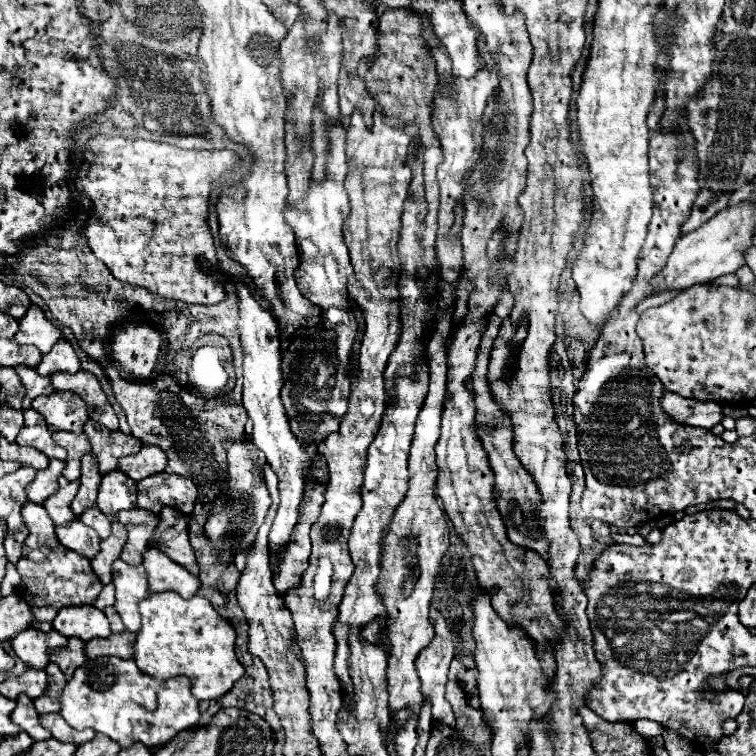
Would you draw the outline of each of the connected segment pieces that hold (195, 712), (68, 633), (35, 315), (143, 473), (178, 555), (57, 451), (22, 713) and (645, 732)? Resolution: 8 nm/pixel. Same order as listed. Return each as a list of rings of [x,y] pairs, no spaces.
[[[101,656],[99,660],[87,660],[83,666],[75,670],[61,696],[61,716],[75,730],[93,728],[121,744],[121,748],[129,748],[135,742],[143,742],[145,746],[163,746],[181,730],[193,728],[199,724],[199,702],[191,696],[191,680],[187,676],[175,676],[169,680],[155,680],[139,672],[135,660],[119,660],[111,656]]]
[[[69,606],[61,608],[53,620],[53,628],[65,638],[81,638],[89,642],[91,638],[107,638],[111,634],[107,616],[95,606]]]
[[[31,304],[27,316],[19,320],[19,332],[15,334],[15,340],[19,344],[33,344],[41,350],[41,354],[47,354],[59,338],[61,330],[55,324],[51,324],[43,310],[35,304]]]
[[[143,446],[135,456],[119,460],[119,470],[133,480],[143,480],[155,472],[163,472],[167,466],[167,454],[159,446]]]
[[[163,508],[159,516],[161,516],[161,524],[153,532],[149,544],[165,552],[177,564],[185,566],[191,574],[199,574],[199,566],[193,548],[189,544],[189,532],[187,532],[189,518],[183,516],[183,512],[175,512],[175,508]]]
[[[33,408],[23,410],[23,416],[25,416],[25,424],[17,436],[17,444],[31,446],[31,448],[43,452],[47,458],[65,460],[67,452],[65,452],[65,448],[61,448],[53,442],[51,430],[47,428],[47,422],[43,420],[43,416]]]
[[[19,696],[17,698],[17,708],[11,714],[11,720],[25,730],[33,740],[47,740],[51,738],[51,732],[39,724],[39,714],[35,712],[33,700],[29,696]]]
[[[645,719],[635,721],[633,728],[647,740],[661,736],[665,730],[661,724]]]

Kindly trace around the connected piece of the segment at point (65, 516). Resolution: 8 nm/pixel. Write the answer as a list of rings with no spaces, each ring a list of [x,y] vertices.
[[[59,478],[59,490],[55,496],[49,496],[43,506],[49,514],[49,518],[53,520],[55,526],[59,524],[69,524],[71,520],[75,520],[77,516],[71,512],[71,500],[75,498],[75,492],[79,488],[79,482],[69,482],[67,478]]]

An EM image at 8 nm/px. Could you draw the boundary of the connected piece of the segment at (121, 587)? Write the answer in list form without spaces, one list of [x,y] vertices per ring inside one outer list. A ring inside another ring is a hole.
[[[115,560],[113,564],[113,584],[117,588],[117,600],[115,610],[119,612],[125,628],[129,632],[139,632],[141,614],[139,614],[139,602],[149,596],[149,584],[147,574],[143,566],[131,566],[123,560]]]

